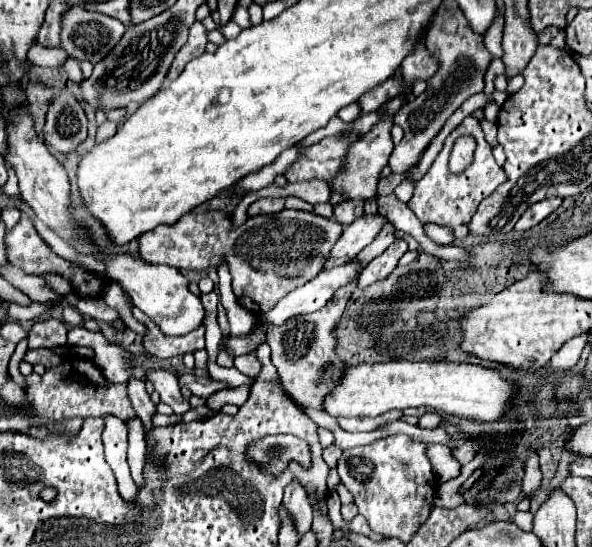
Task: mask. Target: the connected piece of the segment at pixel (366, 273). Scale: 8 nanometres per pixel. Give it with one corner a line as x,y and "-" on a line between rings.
394,241
382,255
378,255
376,259
372,259
364,267
364,271
360,273
360,279
358,279
358,289
364,289
364,287
368,287
368,285
372,285
372,283
388,277
396,269
400,257
406,251
408,251
406,241

